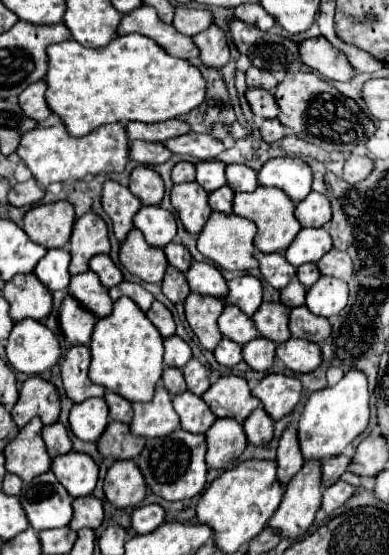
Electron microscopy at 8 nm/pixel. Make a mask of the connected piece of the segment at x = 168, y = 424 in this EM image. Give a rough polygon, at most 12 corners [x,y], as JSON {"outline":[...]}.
{"outline":[[160,382],[150,402],[132,404],[130,432],[166,436],[180,426]]}

